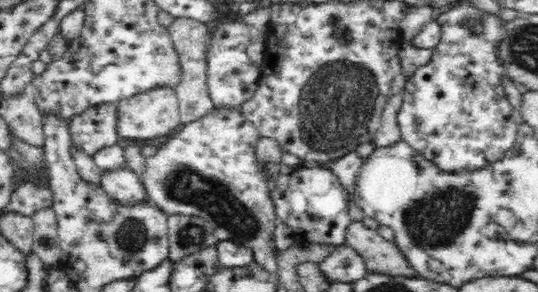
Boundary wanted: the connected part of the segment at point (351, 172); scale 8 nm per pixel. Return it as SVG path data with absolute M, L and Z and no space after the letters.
M374 141L359 144L356 150L323 162L326 167L345 186L349 193L353 193L357 183L357 174L361 164L370 156L374 150Z

